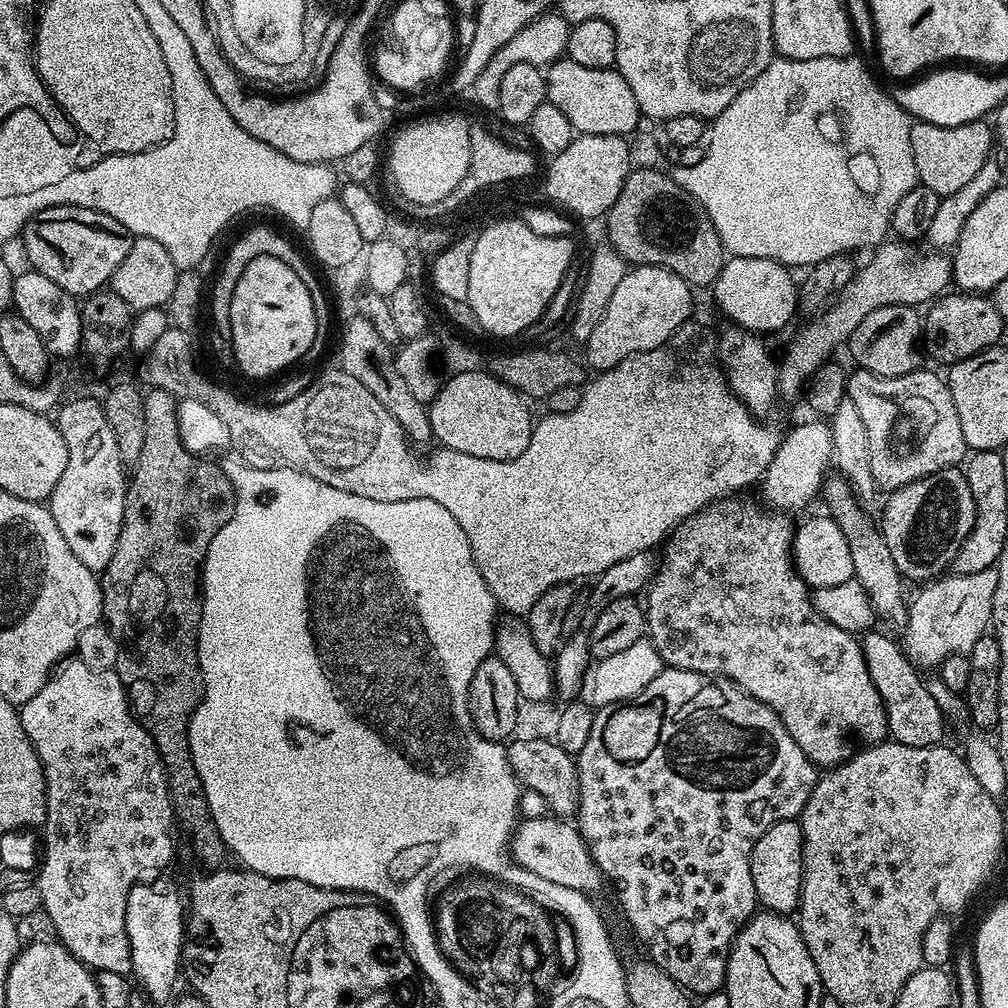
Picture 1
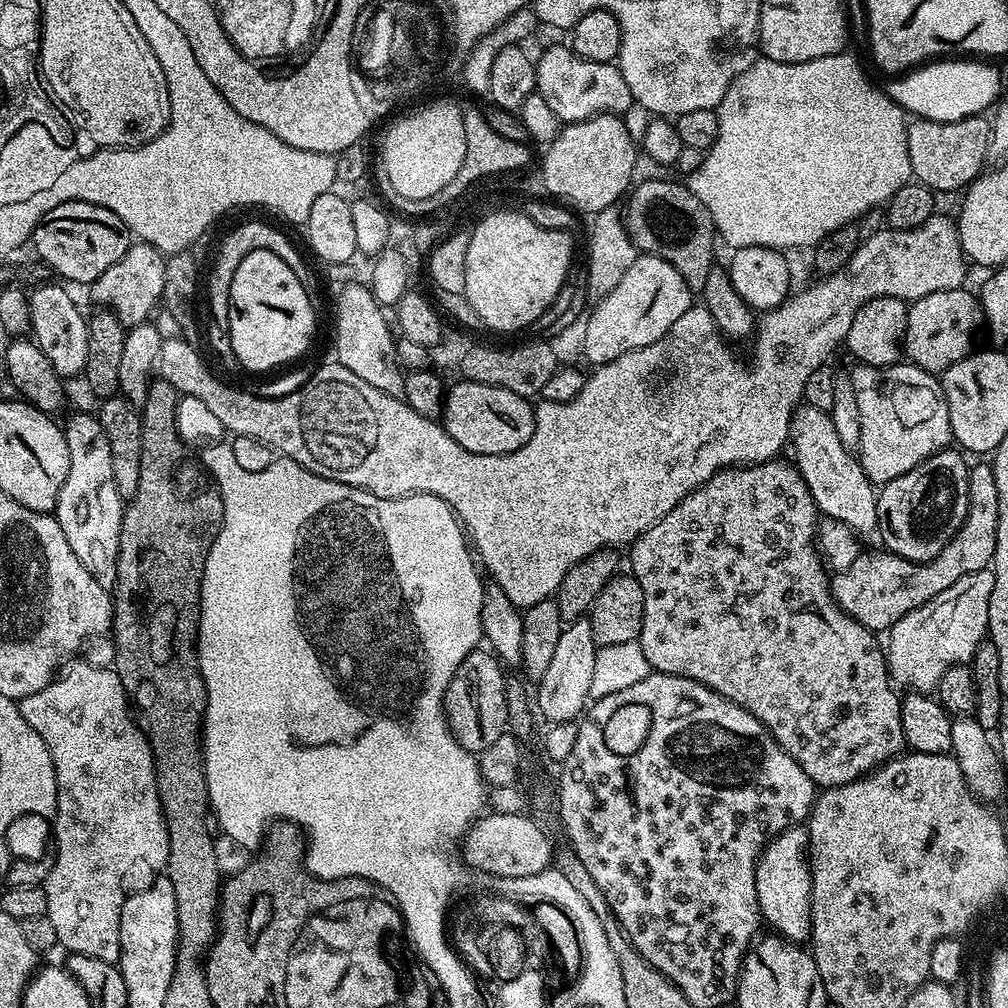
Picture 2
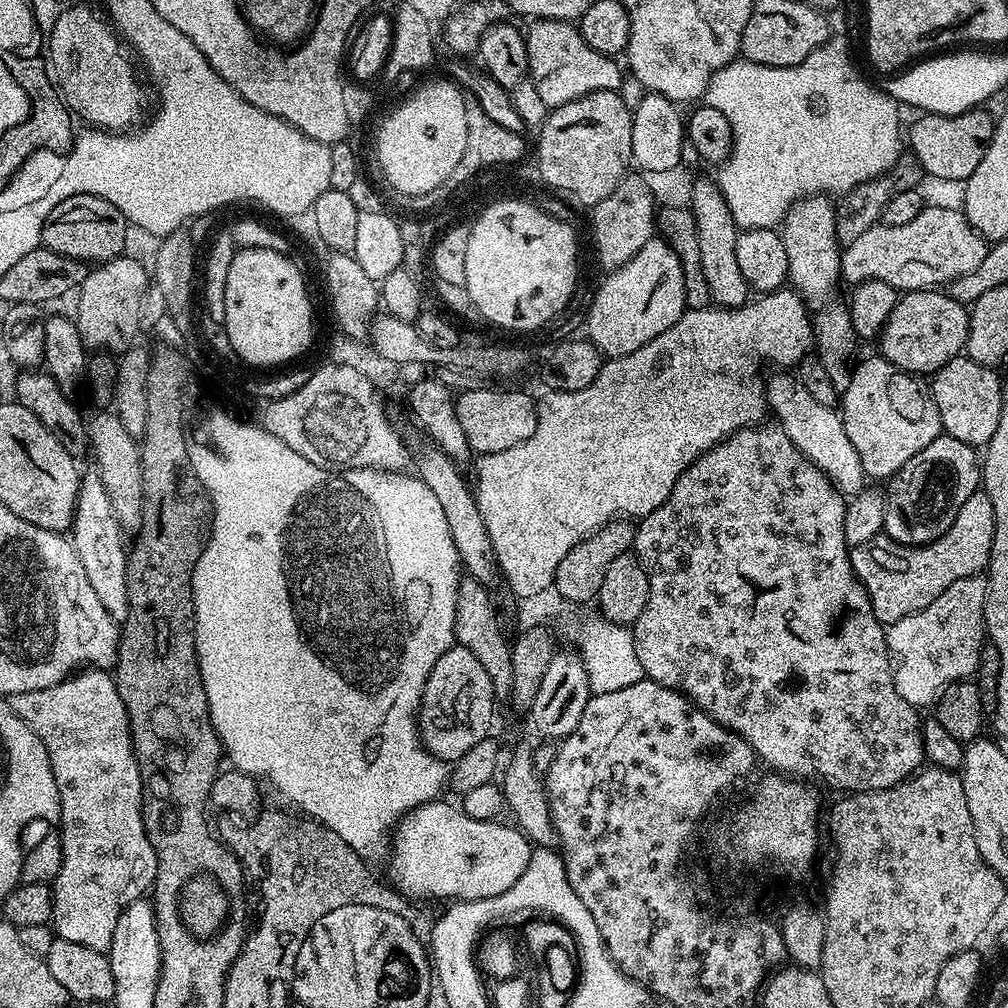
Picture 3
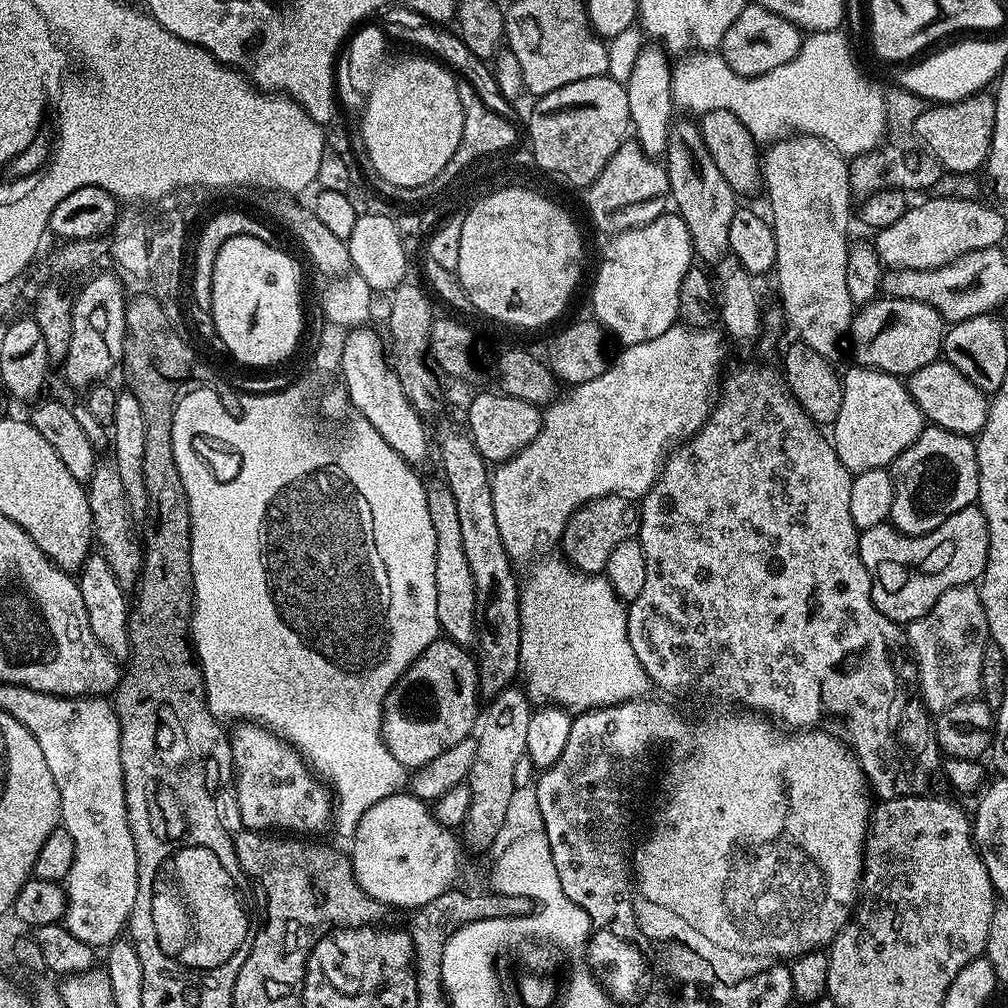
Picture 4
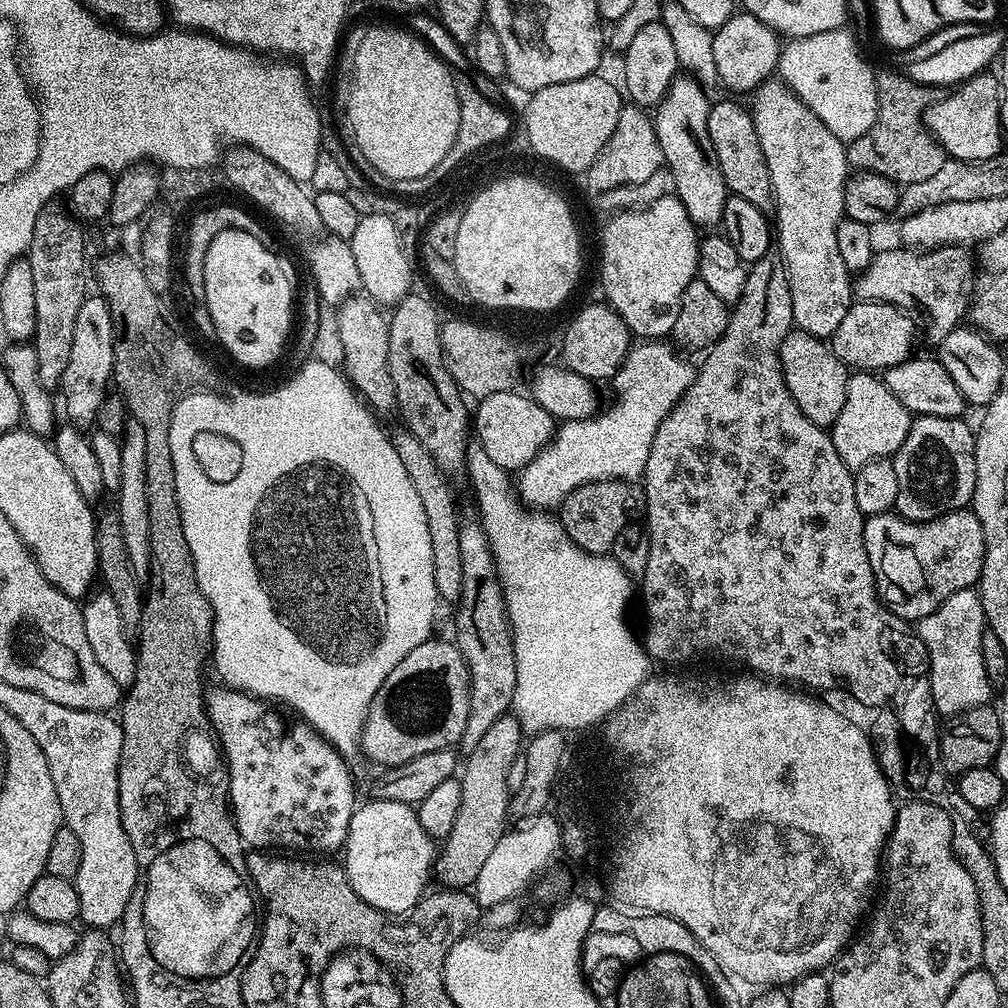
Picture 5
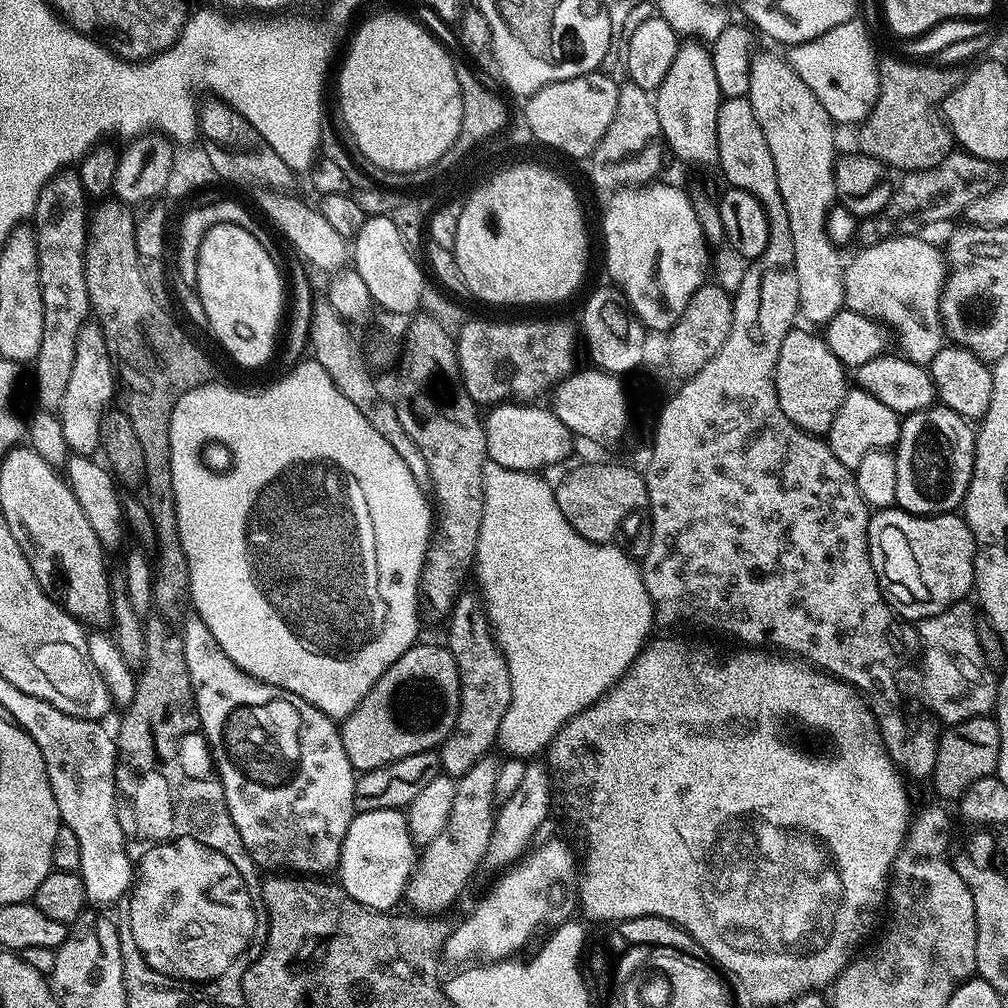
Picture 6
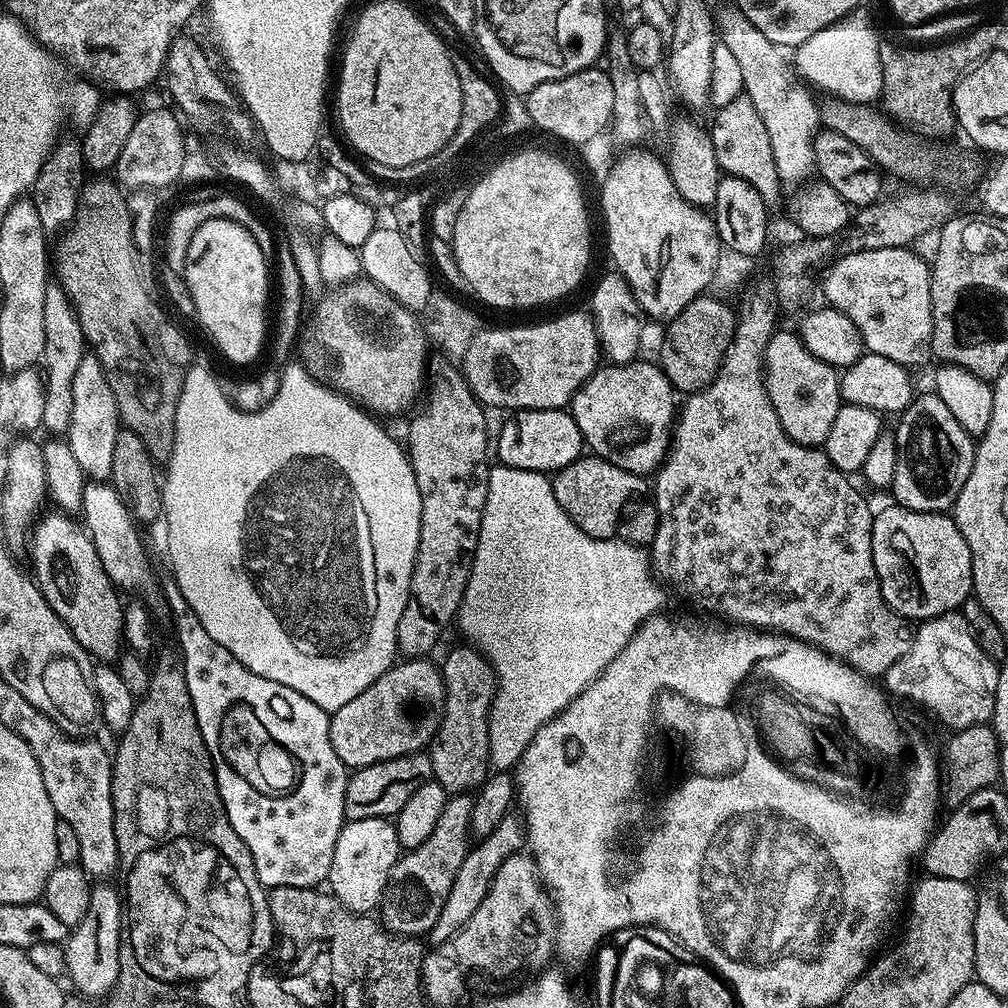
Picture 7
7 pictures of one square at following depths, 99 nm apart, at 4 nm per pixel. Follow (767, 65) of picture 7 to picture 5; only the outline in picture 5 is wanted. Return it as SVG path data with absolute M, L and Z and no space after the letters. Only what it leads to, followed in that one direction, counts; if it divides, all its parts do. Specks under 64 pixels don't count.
M769 78L756 89L750 111L752 121L758 130L758 142L762 142L762 154L766 158L766 166L770 170L770 182L772 183L772 196L776 199L776 211L774 213L774 238L780 244L779 259L784 261L784 269L788 272L788 285L790 286L790 298L792 299L792 318L795 327L802 332L808 332L811 336L821 338L831 338L838 330L838 325L842 323L842 318L846 318L846 310L854 303L854 280L850 275L847 266L842 262L842 254L838 254L838 226L840 221L845 219L844 215L844 188L850 179L850 165L848 162L848 150L845 141L839 140L826 125L819 120L808 107L803 104L792 93L792 89L787 84L776 78Z

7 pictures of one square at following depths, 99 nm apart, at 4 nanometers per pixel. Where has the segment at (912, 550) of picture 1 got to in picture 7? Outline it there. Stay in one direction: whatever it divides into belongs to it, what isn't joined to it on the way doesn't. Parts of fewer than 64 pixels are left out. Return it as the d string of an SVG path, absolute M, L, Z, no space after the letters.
M932 390L913 398L899 413L898 420L900 425L894 428L898 466L890 485L890 492L896 495L895 503L915 512L947 513L955 505L962 486L966 486L966 478L970 478L976 457L973 437L958 426L946 402Z

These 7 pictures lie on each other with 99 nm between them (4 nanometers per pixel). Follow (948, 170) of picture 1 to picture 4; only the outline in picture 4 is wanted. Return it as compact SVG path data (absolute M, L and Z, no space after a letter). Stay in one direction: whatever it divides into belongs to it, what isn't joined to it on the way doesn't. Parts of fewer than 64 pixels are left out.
M979 91L964 100L952 103L933 103L925 107L914 129L923 144L939 162L941 169L959 174L972 174L985 167L988 151L992 149L992 135L996 121L996 101L987 91Z

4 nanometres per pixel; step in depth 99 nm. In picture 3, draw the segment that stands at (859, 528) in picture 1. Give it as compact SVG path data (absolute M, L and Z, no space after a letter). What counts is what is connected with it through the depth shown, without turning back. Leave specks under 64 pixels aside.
M776 374L765 383L765 399L775 416L777 425L783 430L790 442L808 461L814 462L822 470L841 495L853 496L863 491L866 477L857 451L846 436L843 417L829 405L818 402L808 390L794 384L784 375Z

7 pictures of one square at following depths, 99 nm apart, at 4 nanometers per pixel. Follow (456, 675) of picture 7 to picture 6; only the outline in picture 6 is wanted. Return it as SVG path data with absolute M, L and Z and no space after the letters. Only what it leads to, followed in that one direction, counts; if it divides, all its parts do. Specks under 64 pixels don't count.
M460 595L447 621L446 647L452 653L460 675L460 709L454 730L444 739L438 751L441 769L453 778L465 776L479 760L491 753L488 751L496 744L502 718L510 706L510 670L506 666L506 658L496 645L483 607L478 606L477 597L472 596Z

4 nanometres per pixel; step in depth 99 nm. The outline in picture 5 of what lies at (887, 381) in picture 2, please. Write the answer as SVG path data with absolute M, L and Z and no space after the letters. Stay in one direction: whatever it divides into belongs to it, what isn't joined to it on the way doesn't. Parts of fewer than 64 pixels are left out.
M853 371L846 386L846 406L842 406L842 414L838 414L830 429L834 450L838 450L838 458L842 458L847 468L853 470L866 466L871 460L895 457L902 442L906 442L913 419L913 413L890 394L879 375Z

